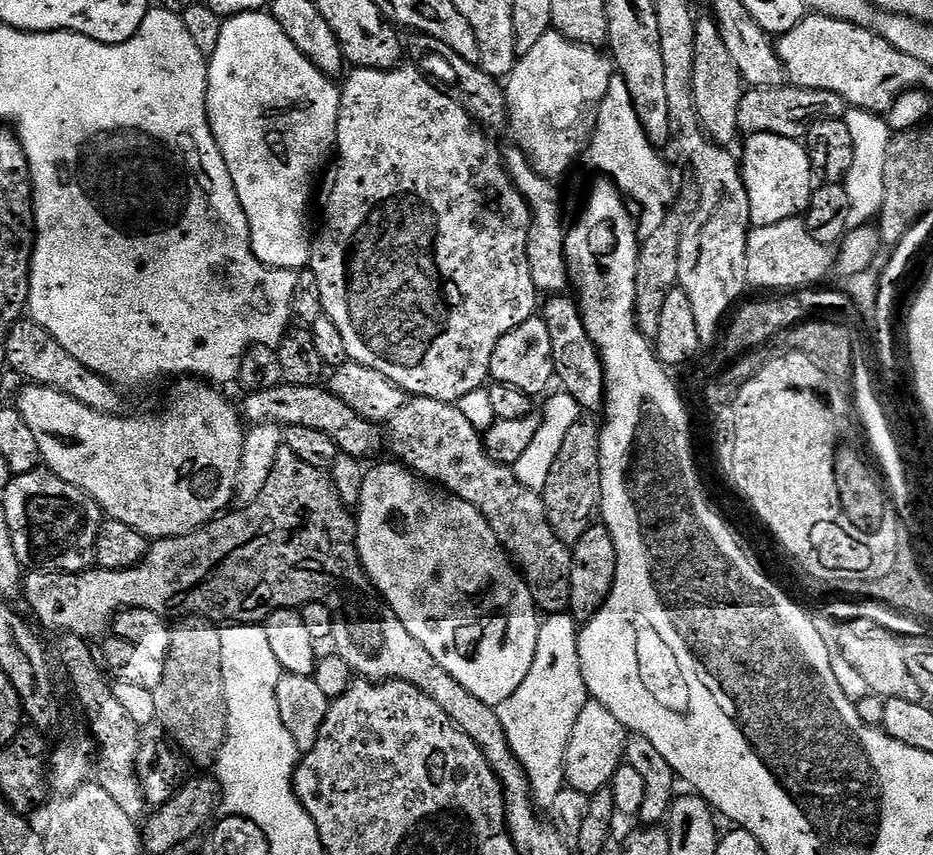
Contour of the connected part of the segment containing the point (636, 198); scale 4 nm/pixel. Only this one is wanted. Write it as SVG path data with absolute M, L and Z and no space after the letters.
M618 74L613 75L606 98L602 98L595 116L596 137L593 140L591 137L586 156L592 159L600 174L611 180L633 205L636 203L640 207L639 231L647 234L658 230L678 195L678 188L675 183L672 185L672 172L667 162L656 153L659 152L657 145L646 138L642 122L638 122L632 105L630 90L626 90L626 82Z

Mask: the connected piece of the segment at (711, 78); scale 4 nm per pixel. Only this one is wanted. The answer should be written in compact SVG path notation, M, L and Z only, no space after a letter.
M704 14L696 21L696 33L694 34L694 78L692 85L694 86L694 98L698 116L704 124L704 131L708 133L717 143L725 146L732 146L736 136L740 132L738 126L738 106L742 102L746 91L746 85L740 79L740 71L738 66L734 66L734 58L730 56L730 50L726 50L726 42L722 40L720 26L716 23L715 16Z

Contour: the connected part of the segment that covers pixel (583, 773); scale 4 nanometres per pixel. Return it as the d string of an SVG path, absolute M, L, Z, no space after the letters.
M589 702L578 714L578 722L574 722L574 734L570 738L570 746L564 759L564 779L567 787L576 791L591 794L609 787L614 774L625 763L624 748L628 744L629 733L614 718L614 714L602 704Z

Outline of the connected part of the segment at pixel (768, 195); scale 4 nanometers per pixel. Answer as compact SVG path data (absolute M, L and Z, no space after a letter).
M753 132L747 137L742 152L742 175L746 194L750 198L750 214L752 228L774 226L774 222L786 222L803 217L810 206L810 198L814 187L814 169L812 159L808 157L808 149L799 139L790 136L779 136L773 132Z

